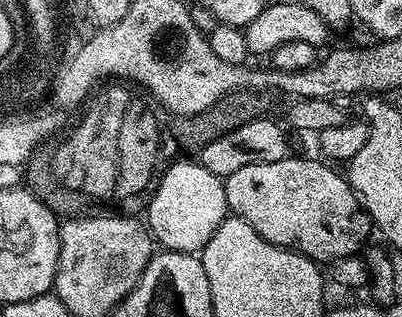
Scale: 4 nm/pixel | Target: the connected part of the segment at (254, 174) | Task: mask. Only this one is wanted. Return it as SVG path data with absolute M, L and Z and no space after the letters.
M288 156L277 160L273 164L249 164L249 168L241 168L226 178L223 187L225 188L225 196L227 197L228 211L234 217L243 218L245 224L249 224L253 228L253 232L257 232L262 238L269 240L273 244L283 246L286 250L296 250L299 254L303 254L315 262L330 264L335 258L358 255L368 245L369 239L367 237L373 234L373 223L366 210L364 210L363 205L359 202L359 197L353 192L351 185L348 184L346 177L340 171L338 174L335 171L338 169L334 165L328 164L318 157L315 158L294 158L294 156Z

